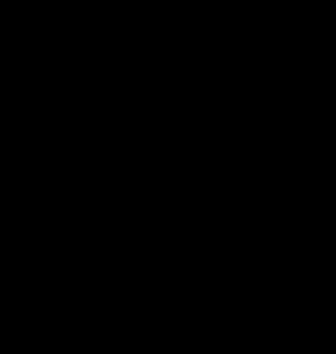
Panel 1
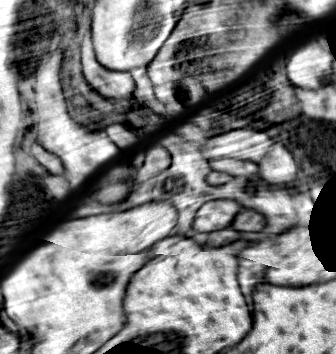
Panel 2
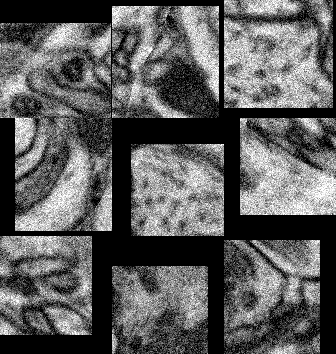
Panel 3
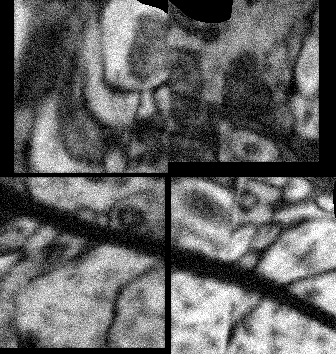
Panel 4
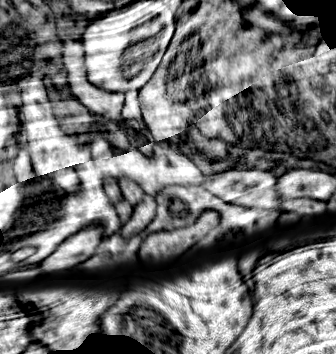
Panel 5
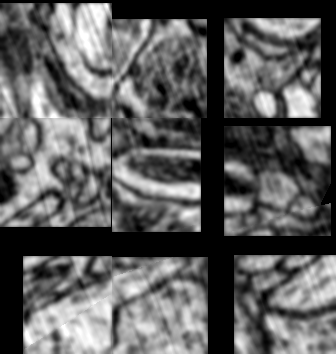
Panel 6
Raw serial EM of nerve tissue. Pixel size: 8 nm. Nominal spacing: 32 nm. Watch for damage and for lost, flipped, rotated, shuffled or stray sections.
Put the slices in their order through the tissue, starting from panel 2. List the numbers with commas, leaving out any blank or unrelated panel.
2, 3, 5, 4, 6

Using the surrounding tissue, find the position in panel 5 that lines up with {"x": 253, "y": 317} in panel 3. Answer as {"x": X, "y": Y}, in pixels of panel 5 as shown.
{"x": 209, "y": 122}

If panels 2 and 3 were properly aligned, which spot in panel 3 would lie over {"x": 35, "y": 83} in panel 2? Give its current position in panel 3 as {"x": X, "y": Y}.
{"x": 90, "y": 161}

